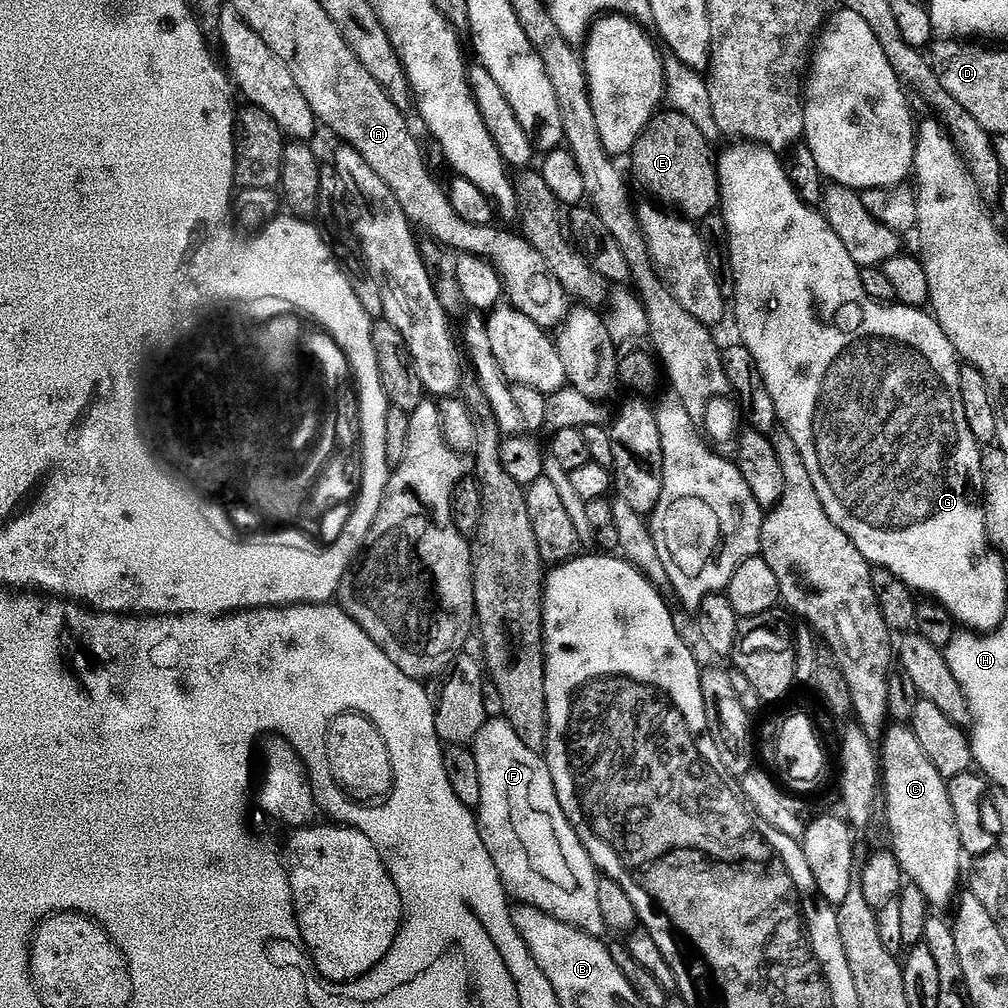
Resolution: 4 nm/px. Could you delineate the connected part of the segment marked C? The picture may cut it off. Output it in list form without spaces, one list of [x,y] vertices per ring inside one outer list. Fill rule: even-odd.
[[[911,730],[901,736],[885,735],[882,740],[882,792],[888,795],[888,832],[892,835],[890,851],[896,855],[900,870],[911,883],[920,887],[925,899],[955,901],[956,887],[961,887],[962,849],[954,826],[948,785],[922,754],[918,738]]]

